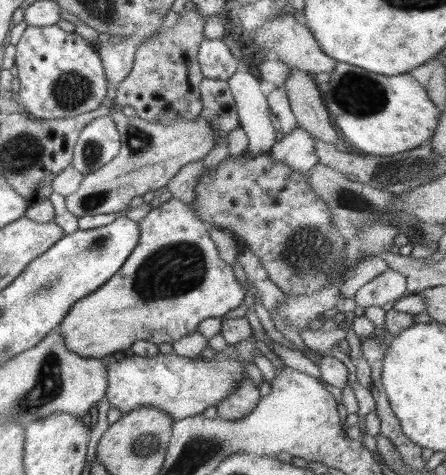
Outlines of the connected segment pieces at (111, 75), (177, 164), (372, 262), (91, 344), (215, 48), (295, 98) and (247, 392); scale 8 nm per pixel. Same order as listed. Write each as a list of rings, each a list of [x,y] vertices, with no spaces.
[[[124,39],[117,44],[100,44],[98,52],[108,80],[117,85],[128,76],[137,47],[138,43],[133,39]]]
[[[113,104],[110,115],[120,133],[119,153],[108,165],[84,175],[79,189],[64,196],[66,208],[78,218],[95,214],[124,213],[132,198],[164,188],[182,166],[204,160],[219,139],[219,130],[199,116],[195,120],[177,118],[168,123],[148,122],[137,115],[126,117]]]
[[[379,256],[358,259],[353,268],[353,275],[341,284],[339,297],[342,300],[346,298],[352,299],[359,288],[362,288],[362,286],[368,284],[373,278],[376,278],[376,276],[388,269],[390,268],[388,268],[386,261]]]
[[[171,198],[152,210],[138,222],[138,244],[105,284],[94,292],[77,300],[59,324],[58,330],[68,350],[82,355],[82,358],[104,360],[113,353],[131,348],[138,340],[152,344],[168,342],[173,344],[184,336],[192,334],[205,318],[224,316],[230,310],[244,304],[245,290],[238,284],[232,265],[218,256],[218,249],[208,229],[211,228],[192,210],[190,204]]]
[[[205,38],[200,43],[197,59],[201,73],[212,80],[228,81],[242,68],[223,39]]]
[[[291,67],[284,89],[297,123],[316,139],[335,146],[335,142],[340,141],[339,135],[330,123],[322,89],[317,86],[313,76]]]
[[[244,378],[240,381],[240,386],[226,400],[222,400],[218,404],[218,416],[228,420],[228,422],[240,420],[254,410],[260,398],[259,388],[254,386],[250,378]]]

